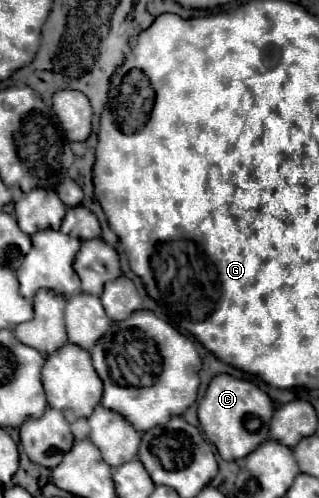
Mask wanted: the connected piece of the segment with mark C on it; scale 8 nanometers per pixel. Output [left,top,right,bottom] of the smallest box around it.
[199,374,275,462]

